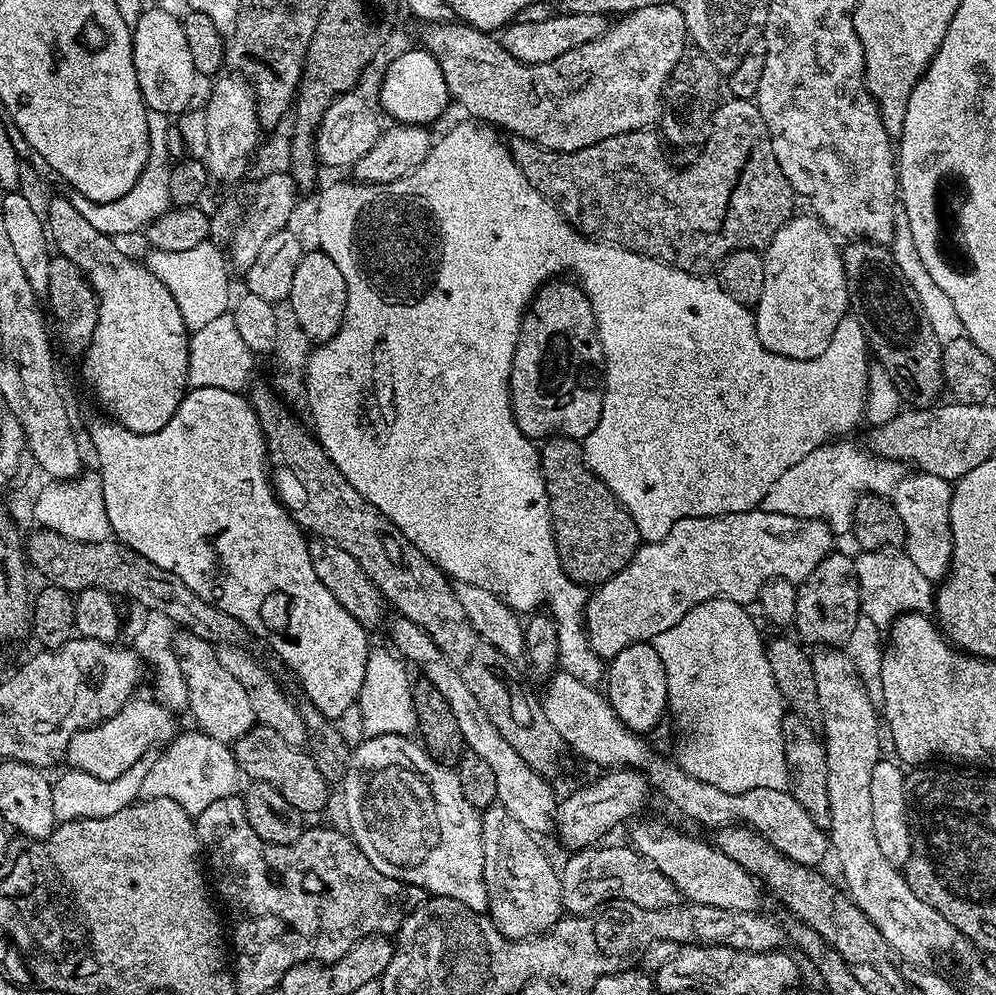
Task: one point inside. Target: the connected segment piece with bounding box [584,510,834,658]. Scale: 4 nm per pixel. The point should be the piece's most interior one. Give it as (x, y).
(731, 557)

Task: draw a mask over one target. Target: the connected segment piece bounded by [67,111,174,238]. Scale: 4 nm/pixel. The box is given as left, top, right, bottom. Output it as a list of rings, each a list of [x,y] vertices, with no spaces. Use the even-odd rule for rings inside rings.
[[[149,111],[148,141],[150,142],[150,150],[146,158],[146,166],[142,170],[138,182],[134,182],[134,186],[130,186],[130,190],[126,190],[126,194],[122,194],[122,198],[114,198],[112,202],[92,204],[90,208],[89,200],[80,192],[72,190],[67,193],[67,198],[74,206],[74,210],[78,210],[78,214],[82,214],[86,218],[86,222],[90,222],[90,226],[94,226],[94,230],[113,238],[128,236],[131,232],[136,231],[139,233],[173,207],[170,198],[170,170],[174,158],[166,146],[169,127],[170,117],[165,112]]]

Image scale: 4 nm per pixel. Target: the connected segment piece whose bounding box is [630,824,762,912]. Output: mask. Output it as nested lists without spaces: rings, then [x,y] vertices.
[[[640,824],[632,832],[630,844],[640,858],[648,861],[665,875],[673,884],[675,891],[685,901],[706,906],[718,906],[722,910],[735,912],[760,912],[760,892],[762,888],[753,876],[734,858],[726,858],[715,843],[695,840],[680,832],[663,832],[656,824]]]

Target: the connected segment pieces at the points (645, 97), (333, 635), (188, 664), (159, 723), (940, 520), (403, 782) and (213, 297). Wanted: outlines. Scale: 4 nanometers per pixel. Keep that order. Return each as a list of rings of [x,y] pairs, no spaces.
[[[662,2],[658,6],[642,6],[642,10],[634,10],[633,12],[621,15],[619,20],[620,25],[617,28],[615,25],[615,27],[605,32],[604,35],[599,36],[594,42],[586,42],[586,46],[578,46],[574,50],[562,54],[562,58],[554,58],[554,62],[546,62],[545,64],[520,63],[520,61],[514,58],[514,54],[510,54],[500,45],[499,39],[495,35],[483,32],[477,28],[472,28],[463,22],[425,23],[421,27],[424,29],[420,32],[421,41],[419,40],[419,43],[425,52],[430,53],[431,56],[435,56],[438,66],[442,66],[442,78],[446,78],[449,97],[455,103],[457,100],[472,115],[469,117],[475,118],[485,125],[495,126],[505,133],[507,133],[506,131],[513,132],[511,134],[513,137],[521,140],[529,140],[531,144],[537,144],[538,147],[549,152],[577,152],[586,146],[594,146],[606,138],[614,138],[618,134],[626,134],[627,132],[638,132],[655,125],[662,111],[664,87],[667,86],[668,80],[678,66],[680,59],[686,54],[684,44],[687,45],[689,43],[689,38],[683,7],[676,5],[675,8],[674,5],[668,4],[668,2]]]
[[[196,389],[185,391],[184,397],[180,399],[180,404],[176,408],[174,418],[162,426],[154,434],[138,434],[113,422],[111,419],[96,420],[92,424],[92,444],[96,447],[96,460],[100,463],[98,475],[102,484],[102,497],[105,498],[106,513],[109,524],[112,527],[111,535],[125,544],[130,550],[134,550],[142,557],[149,559],[155,566],[161,567],[164,571],[170,571],[182,578],[186,586],[198,594],[203,602],[208,602],[210,606],[217,607],[218,610],[230,614],[238,622],[248,629],[253,637],[265,640],[274,651],[280,655],[280,660],[289,668],[296,672],[300,679],[300,684],[304,687],[303,695],[313,703],[322,715],[329,718],[344,716],[348,711],[353,711],[354,705],[359,701],[360,691],[362,690],[362,678],[366,678],[366,662],[370,645],[368,645],[369,633],[342,606],[338,606],[338,598],[318,582],[318,574],[314,574],[314,566],[310,562],[308,553],[309,541],[299,524],[292,518],[292,513],[284,507],[276,498],[275,491],[270,479],[269,469],[266,467],[266,449],[264,447],[264,432],[260,428],[260,423],[256,417],[251,403],[244,400],[240,392],[231,392],[224,389]]]
[[[180,630],[175,633],[172,649],[176,651],[182,678],[186,680],[187,711],[192,712],[196,719],[195,727],[218,742],[235,745],[238,738],[242,738],[258,723],[254,706],[250,706],[250,698],[246,695],[246,686],[242,686],[242,682],[238,682],[238,678],[234,678],[226,666],[222,666],[219,651],[210,642]]]
[[[134,698],[118,712],[100,725],[80,731],[71,739],[66,757],[67,765],[75,771],[93,774],[102,781],[121,777],[135,762],[147,757],[155,744],[167,745],[177,735],[177,717],[155,699]]]
[[[912,470],[901,475],[890,493],[894,510],[902,518],[905,538],[902,548],[923,577],[939,582],[948,574],[952,563],[952,531],[950,530],[950,502],[953,485],[929,472]]]
[[[369,736],[361,741],[357,748],[351,749],[342,781],[344,816],[348,819],[347,831],[353,845],[366,854],[374,870],[413,889],[425,888],[432,896],[444,896],[453,905],[487,913],[482,816],[477,808],[466,802],[455,771],[436,761],[423,743],[412,736]]]
[[[204,241],[195,248],[187,251],[164,252],[153,249],[146,258],[151,272],[165,283],[166,288],[175,296],[178,310],[182,313],[182,320],[190,332],[202,329],[211,319],[229,311],[230,282],[228,272],[230,268],[227,257],[222,254],[223,249],[211,241]]]

